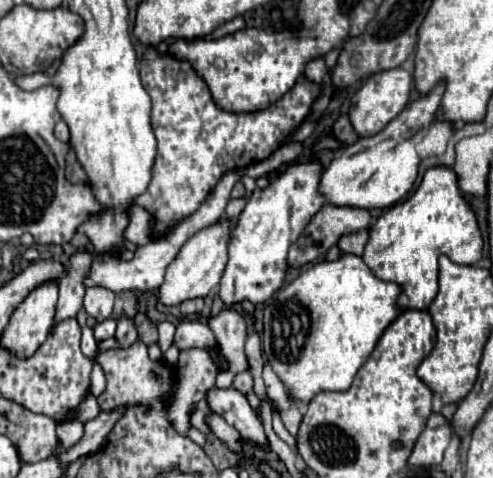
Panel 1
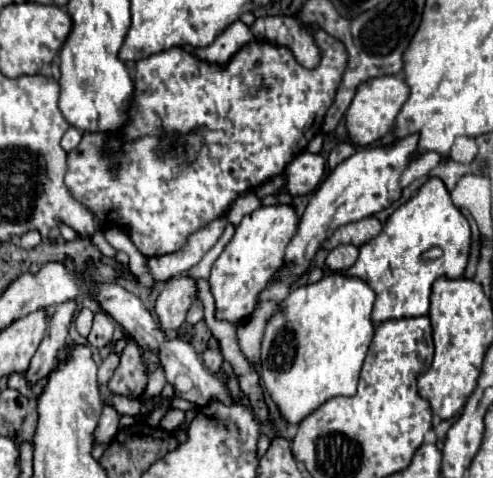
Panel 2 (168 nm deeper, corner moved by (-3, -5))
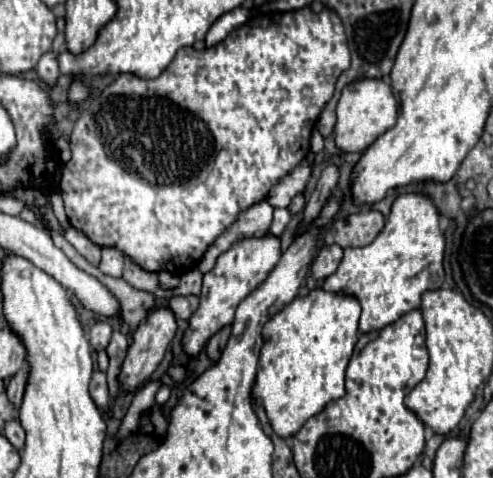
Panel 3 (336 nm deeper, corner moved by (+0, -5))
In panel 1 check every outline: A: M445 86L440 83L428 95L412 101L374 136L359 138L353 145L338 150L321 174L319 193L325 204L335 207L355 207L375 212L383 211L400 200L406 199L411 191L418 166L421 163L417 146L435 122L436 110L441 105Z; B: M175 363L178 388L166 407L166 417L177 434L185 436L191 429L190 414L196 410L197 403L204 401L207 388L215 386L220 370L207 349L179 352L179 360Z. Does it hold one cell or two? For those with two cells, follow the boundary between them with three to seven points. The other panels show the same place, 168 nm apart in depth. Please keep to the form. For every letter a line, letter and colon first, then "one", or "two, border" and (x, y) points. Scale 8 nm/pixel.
A: one
B: one

